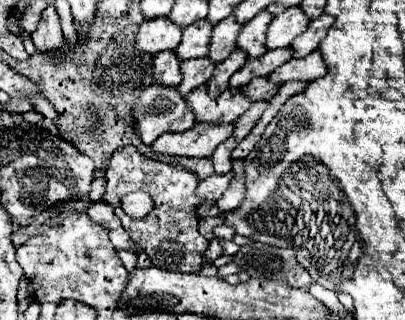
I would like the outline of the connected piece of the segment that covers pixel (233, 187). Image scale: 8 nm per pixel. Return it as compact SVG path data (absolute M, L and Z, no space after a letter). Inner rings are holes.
M243 159L233 161L233 171L235 171L235 177L233 177L229 189L223 193L221 199L217 199L219 211L237 209L245 197L245 163L243 163Z

